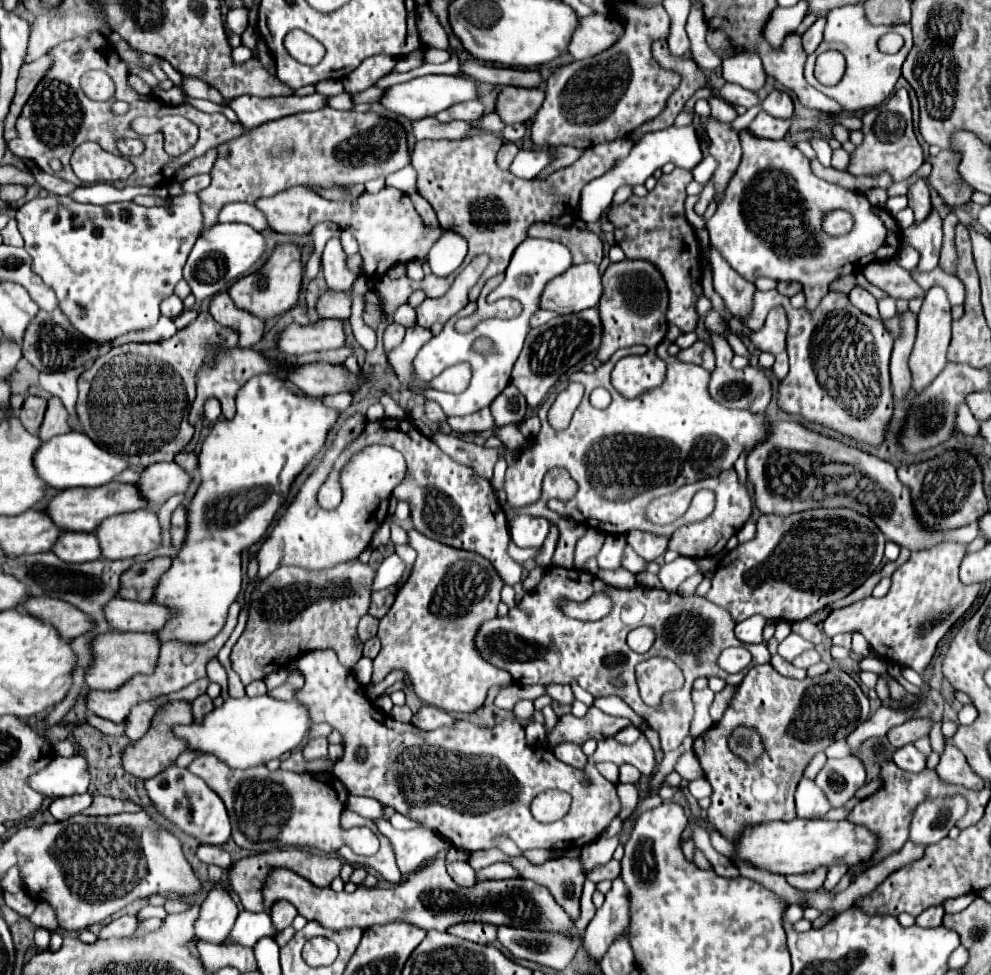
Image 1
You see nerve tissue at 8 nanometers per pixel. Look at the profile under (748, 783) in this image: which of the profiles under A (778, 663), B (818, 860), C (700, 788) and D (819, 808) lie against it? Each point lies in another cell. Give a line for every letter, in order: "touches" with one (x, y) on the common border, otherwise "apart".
A: touches (783, 675)
B: touches (764, 823)
C: touches (709, 784)
D: touches (794, 796)

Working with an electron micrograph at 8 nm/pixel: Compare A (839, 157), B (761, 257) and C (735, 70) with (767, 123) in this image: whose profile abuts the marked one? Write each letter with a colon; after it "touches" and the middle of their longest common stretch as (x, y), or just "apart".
A: apart
B: touches (763, 138)
C: apart

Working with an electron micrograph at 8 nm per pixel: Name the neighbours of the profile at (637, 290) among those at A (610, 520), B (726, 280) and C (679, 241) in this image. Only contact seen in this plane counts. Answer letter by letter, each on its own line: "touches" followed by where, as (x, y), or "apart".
A: touches (625, 347)
B: apart
C: touches (662, 282)

